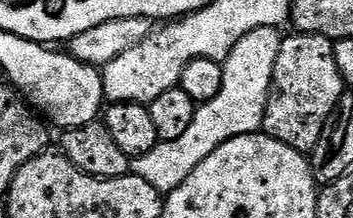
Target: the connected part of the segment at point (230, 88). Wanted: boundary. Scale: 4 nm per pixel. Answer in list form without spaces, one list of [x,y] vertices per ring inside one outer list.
[[[268,27],[248,31],[248,35],[244,35],[244,39],[240,39],[240,43],[236,43],[236,47],[232,47],[228,59],[222,65],[222,86],[216,99],[201,102],[195,108],[192,124],[184,130],[184,135],[171,141],[159,141],[156,147],[152,147],[152,151],[148,151],[148,155],[133,158],[133,176],[144,179],[144,183],[156,187],[156,191],[160,194],[171,193],[176,191],[176,187],[180,187],[180,183],[184,183],[184,179],[188,179],[188,175],[192,175],[192,171],[196,171],[196,167],[200,167],[200,163],[204,163],[204,159],[208,159],[208,155],[212,155],[212,151],[216,151],[216,147],[228,143],[228,139],[236,139],[240,135],[259,132],[266,114],[272,71],[276,67],[276,55],[280,55],[282,39],[283,34],[279,30]]]

